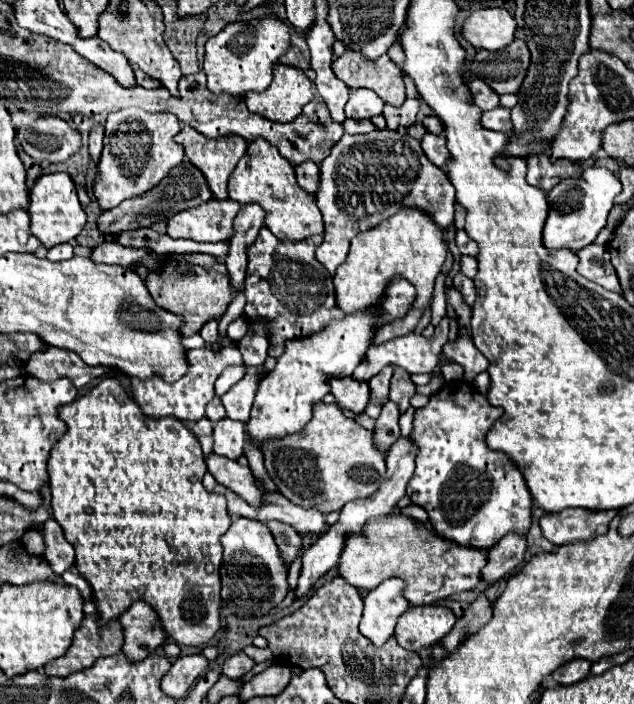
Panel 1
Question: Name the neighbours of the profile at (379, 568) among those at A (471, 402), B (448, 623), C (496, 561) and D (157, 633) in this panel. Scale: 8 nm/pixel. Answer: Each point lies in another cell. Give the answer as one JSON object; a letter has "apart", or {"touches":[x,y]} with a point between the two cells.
{"A":{"touches":[454,539]},"B":{"touches":[424,604]},"C":{"touches":[484,565]},"D":"apart"}

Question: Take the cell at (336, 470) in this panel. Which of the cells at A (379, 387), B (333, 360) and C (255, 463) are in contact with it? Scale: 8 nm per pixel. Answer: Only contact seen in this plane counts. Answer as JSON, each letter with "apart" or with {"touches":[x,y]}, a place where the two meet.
{"A":"apart","B":{"touches":[298,431]},"C":{"touches":[267,470]}}

